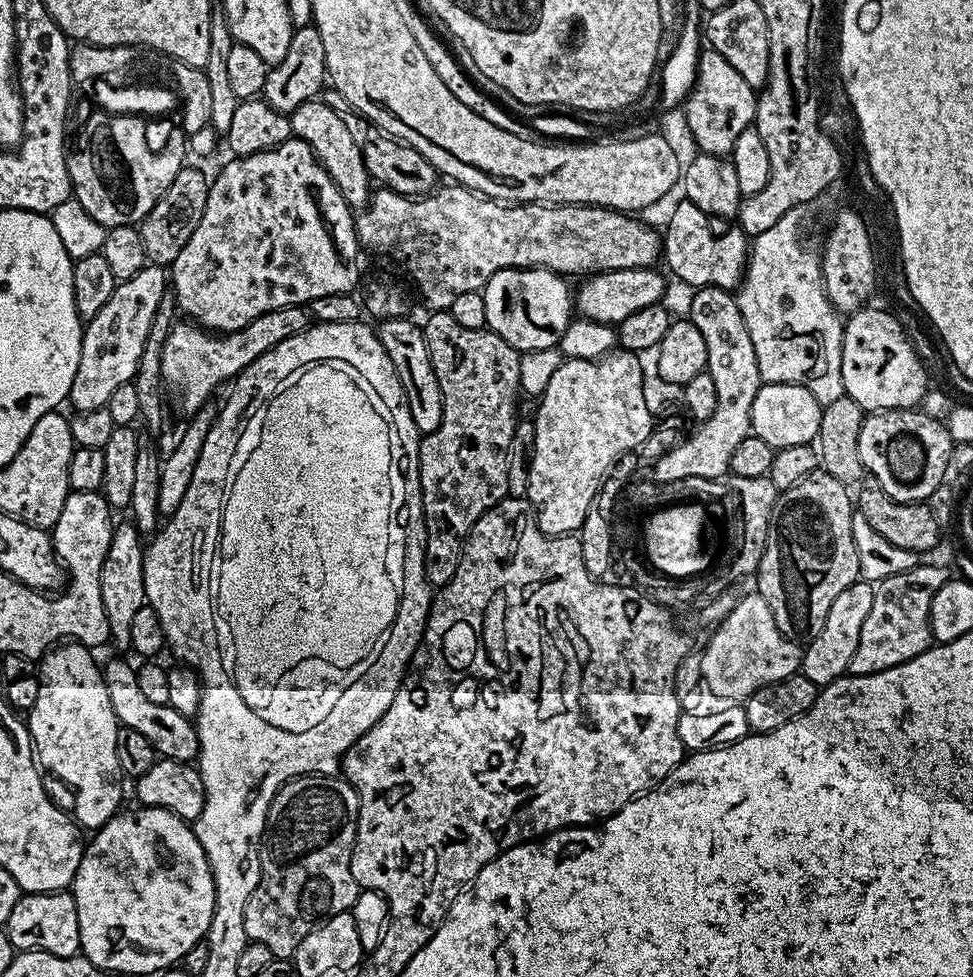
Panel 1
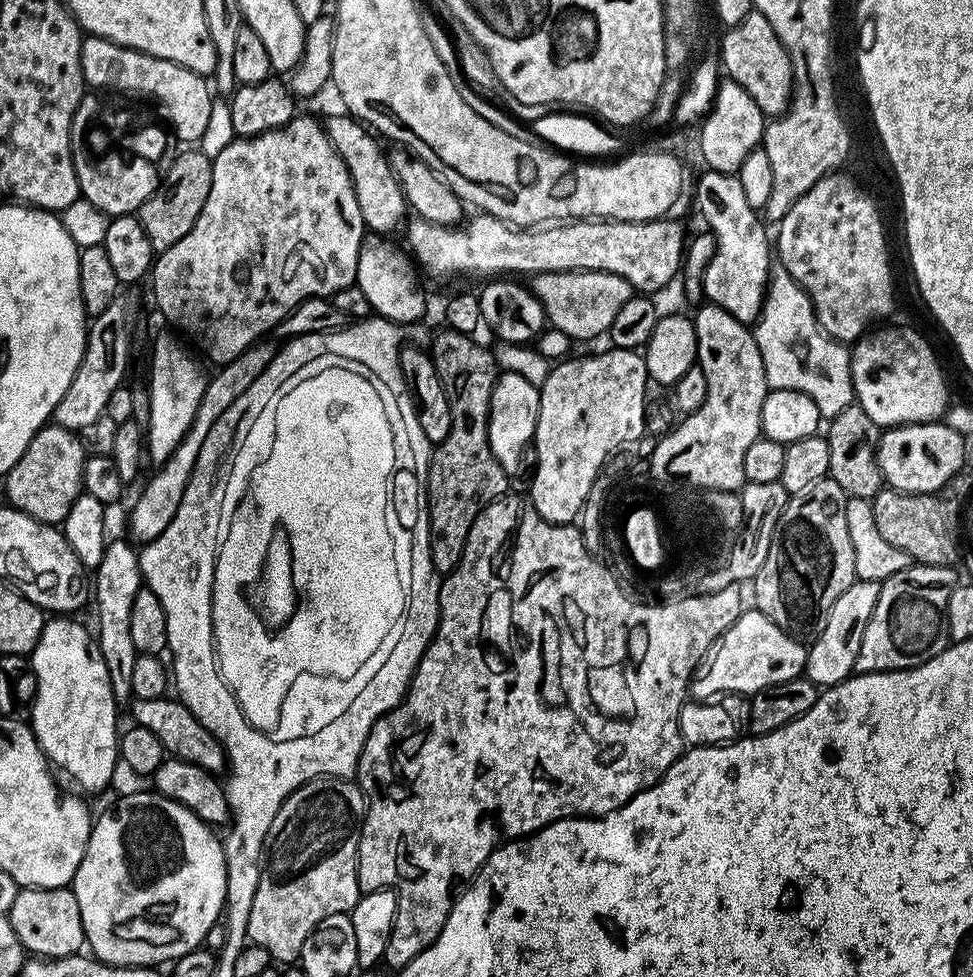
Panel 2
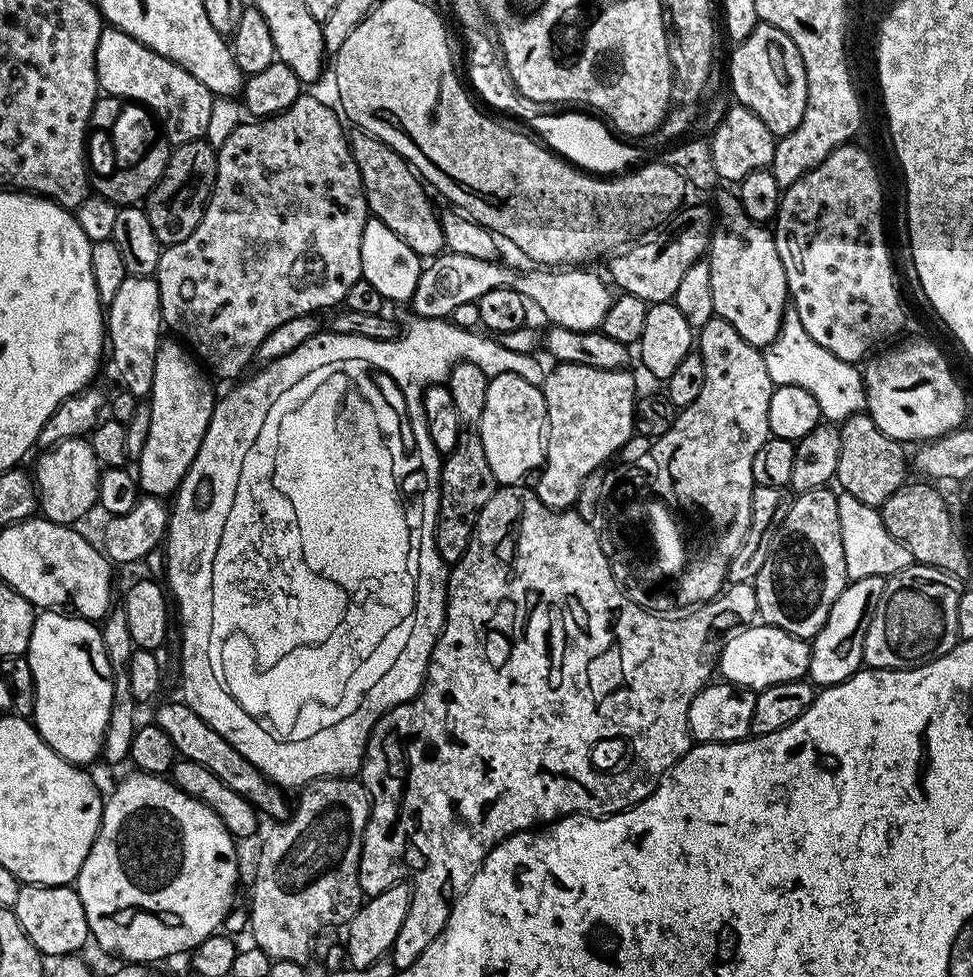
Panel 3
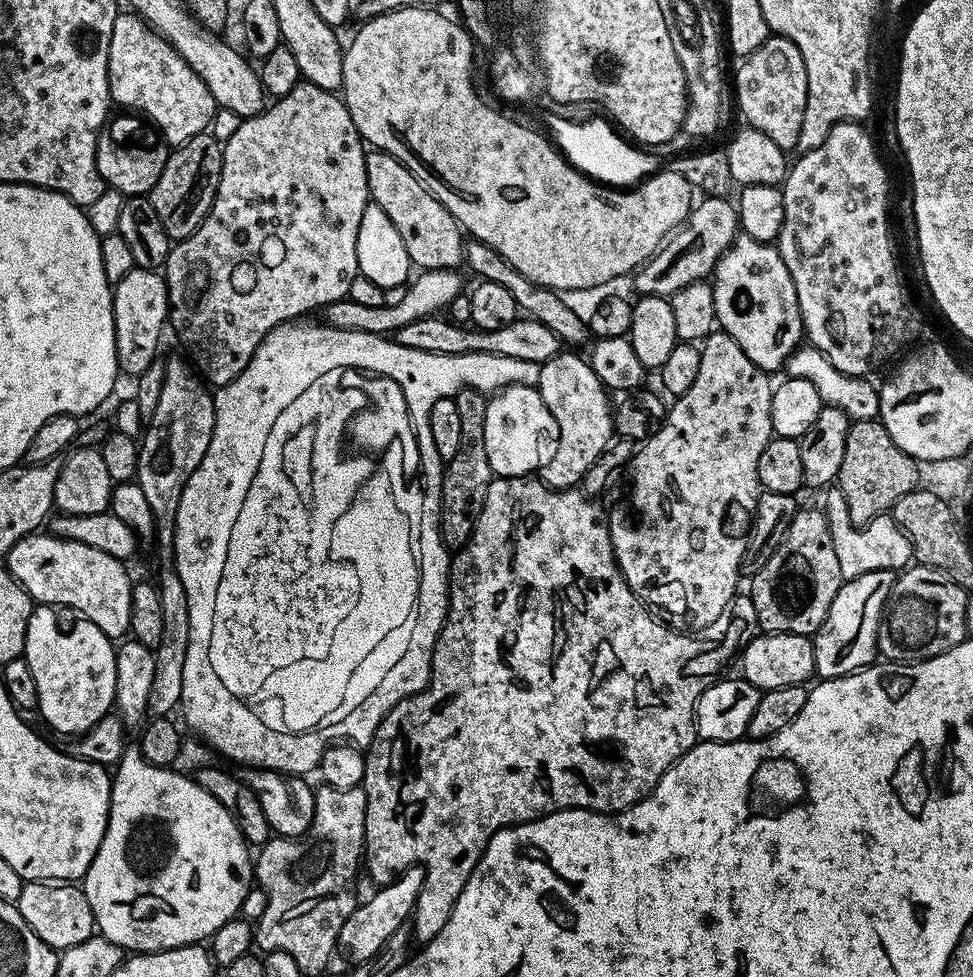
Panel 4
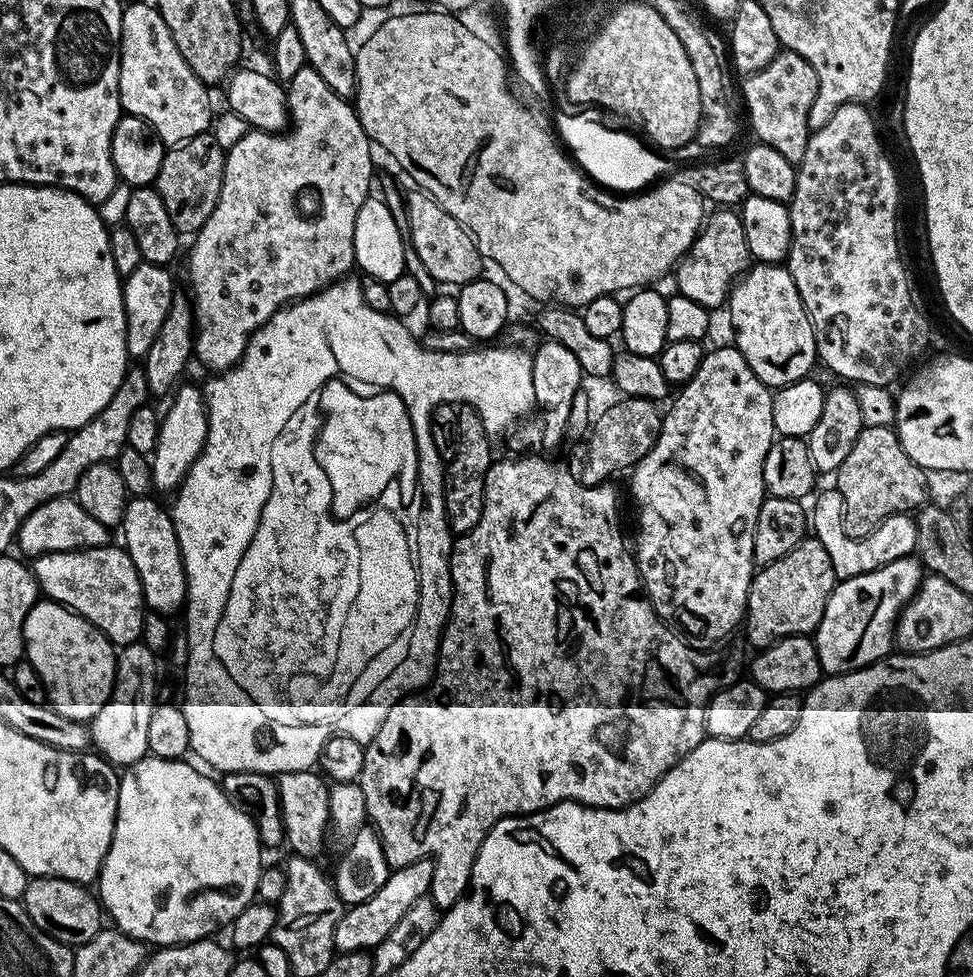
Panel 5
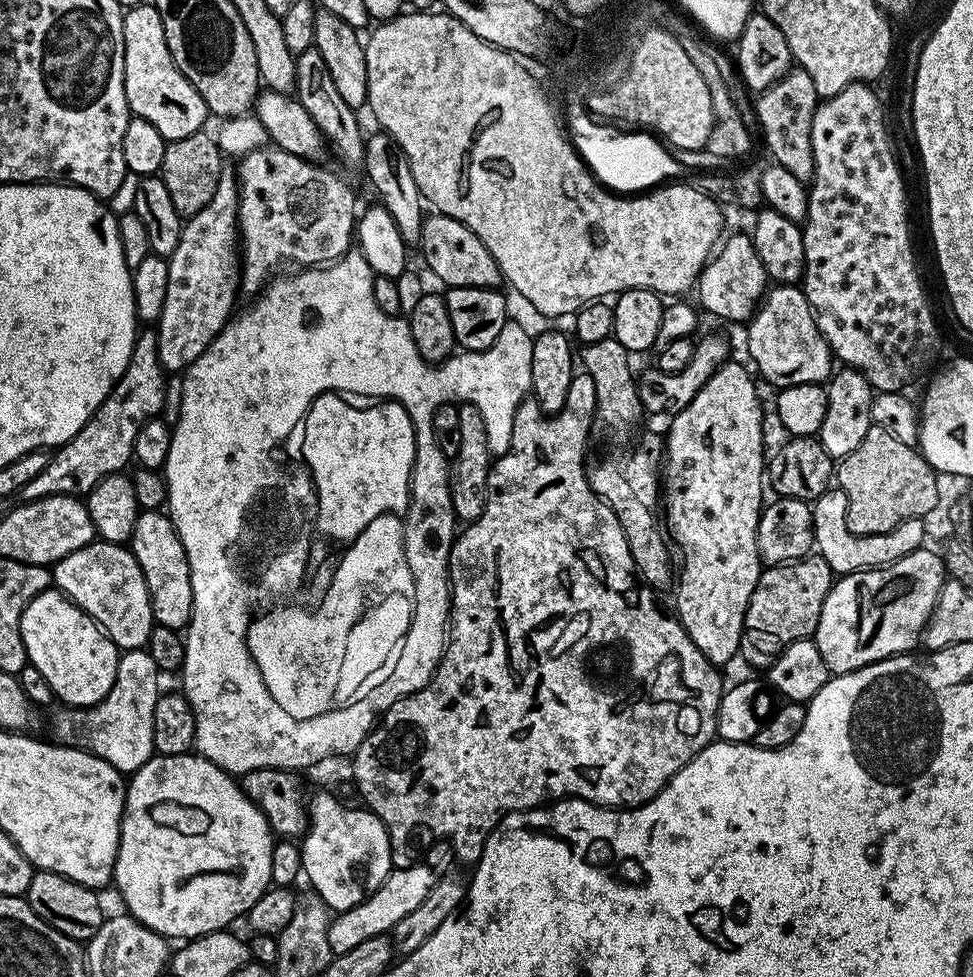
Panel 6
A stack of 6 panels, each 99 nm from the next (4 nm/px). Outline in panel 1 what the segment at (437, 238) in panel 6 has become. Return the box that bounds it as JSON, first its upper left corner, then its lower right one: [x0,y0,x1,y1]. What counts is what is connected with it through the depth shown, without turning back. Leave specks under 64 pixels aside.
[290,98,370,210]

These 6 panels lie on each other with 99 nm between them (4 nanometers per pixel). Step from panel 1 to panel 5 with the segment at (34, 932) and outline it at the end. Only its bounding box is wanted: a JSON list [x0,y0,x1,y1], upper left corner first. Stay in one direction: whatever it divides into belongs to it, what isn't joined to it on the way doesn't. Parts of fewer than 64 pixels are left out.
[22,876,102,946]

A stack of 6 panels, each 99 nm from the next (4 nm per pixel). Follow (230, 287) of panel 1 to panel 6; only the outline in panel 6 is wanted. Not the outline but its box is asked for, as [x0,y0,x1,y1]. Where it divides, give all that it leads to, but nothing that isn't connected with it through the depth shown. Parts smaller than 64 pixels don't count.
[238,48,365,294]

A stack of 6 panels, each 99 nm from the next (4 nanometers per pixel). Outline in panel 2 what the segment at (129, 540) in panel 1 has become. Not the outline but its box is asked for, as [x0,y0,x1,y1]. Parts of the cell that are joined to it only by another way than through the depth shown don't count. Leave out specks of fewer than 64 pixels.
[94,539,142,706]

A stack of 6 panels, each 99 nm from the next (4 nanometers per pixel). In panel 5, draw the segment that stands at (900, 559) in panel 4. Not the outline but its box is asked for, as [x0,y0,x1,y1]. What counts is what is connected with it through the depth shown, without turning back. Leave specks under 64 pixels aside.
[810,486,918,581]

